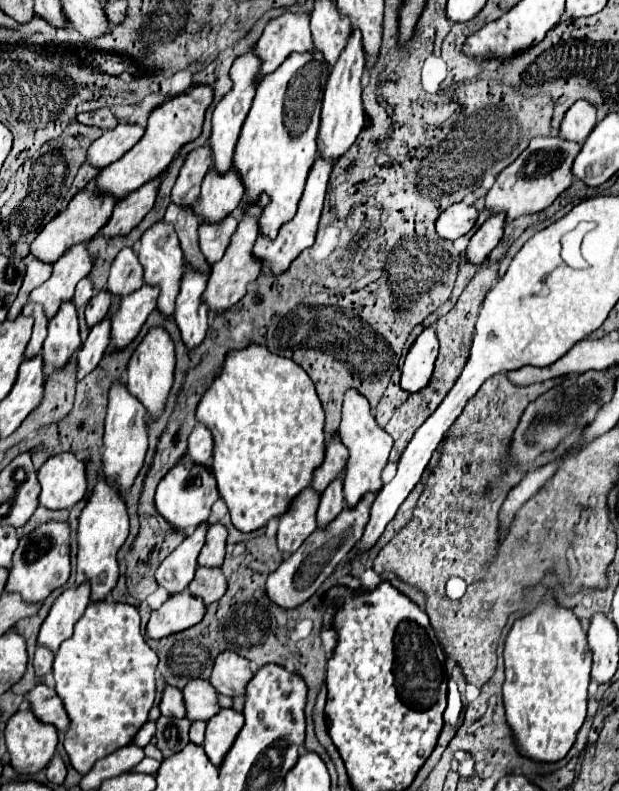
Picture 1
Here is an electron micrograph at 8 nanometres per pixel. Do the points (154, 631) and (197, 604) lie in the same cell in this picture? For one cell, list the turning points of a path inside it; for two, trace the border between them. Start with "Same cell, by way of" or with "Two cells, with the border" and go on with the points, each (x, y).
Same cell, by way of (178, 623)

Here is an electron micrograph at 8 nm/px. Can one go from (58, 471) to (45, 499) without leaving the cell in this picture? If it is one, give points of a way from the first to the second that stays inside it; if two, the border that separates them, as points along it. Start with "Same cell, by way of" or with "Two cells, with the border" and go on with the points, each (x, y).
Same cell, by way of (49, 485)

